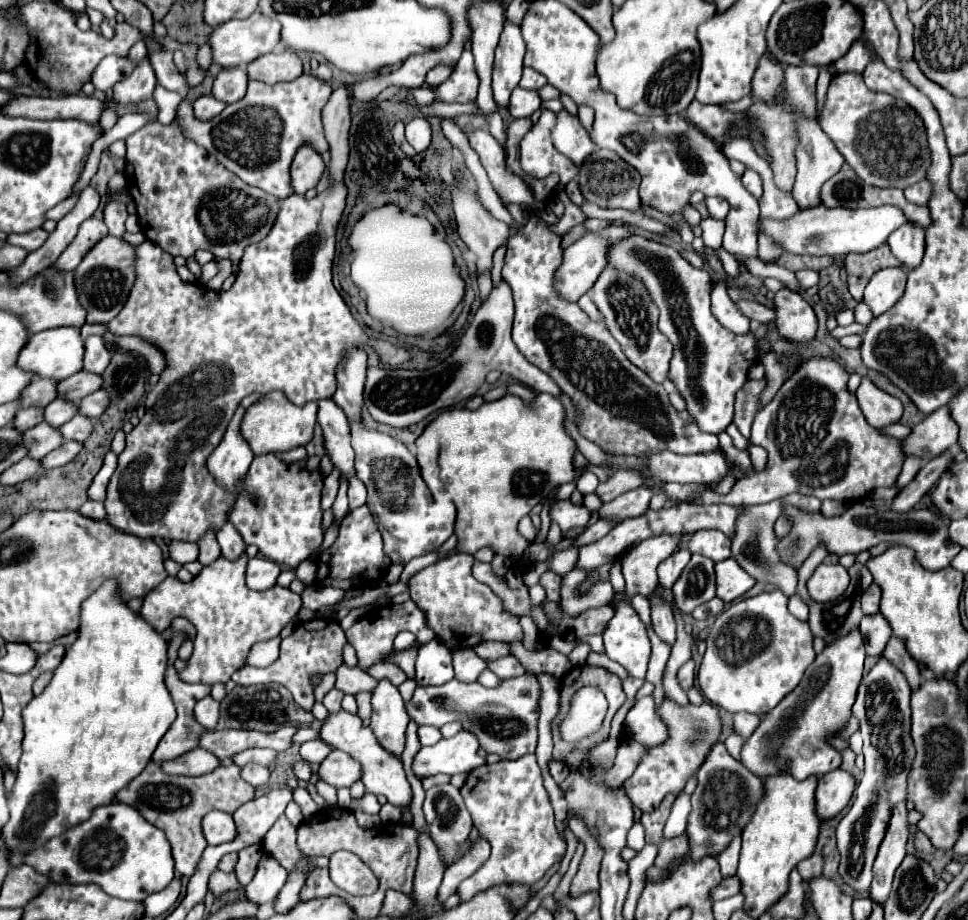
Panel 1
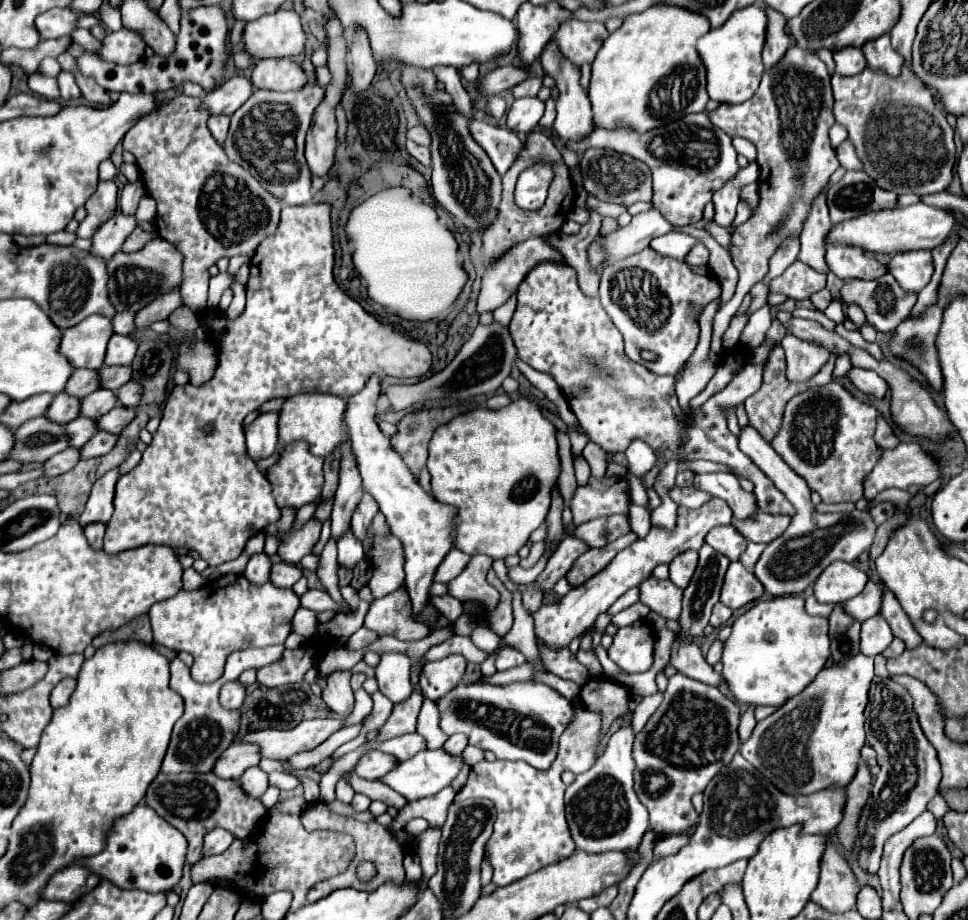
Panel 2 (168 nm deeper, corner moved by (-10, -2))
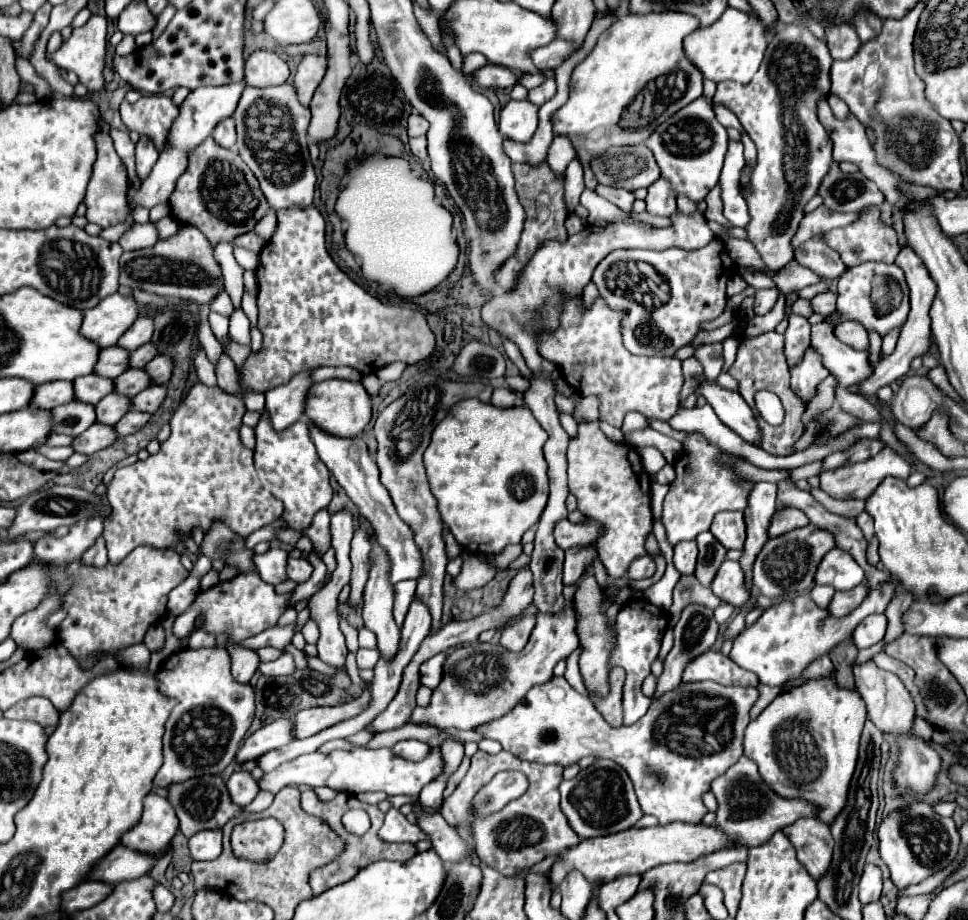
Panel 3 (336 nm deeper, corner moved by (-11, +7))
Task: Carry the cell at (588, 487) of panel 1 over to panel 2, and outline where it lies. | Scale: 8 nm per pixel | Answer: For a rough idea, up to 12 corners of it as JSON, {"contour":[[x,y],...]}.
{"contour":[[593,441],[583,449],[593,477],[607,473],[611,453]]}

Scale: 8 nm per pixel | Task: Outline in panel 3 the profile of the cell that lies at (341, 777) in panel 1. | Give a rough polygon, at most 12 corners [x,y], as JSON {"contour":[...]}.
{"contour":[[402,740],[392,750],[404,760],[418,762],[430,744],[420,740]]}

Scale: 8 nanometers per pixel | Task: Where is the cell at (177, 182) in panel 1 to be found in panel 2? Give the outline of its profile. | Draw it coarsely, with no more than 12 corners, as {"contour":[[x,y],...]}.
{"contour":[[179,95],[123,137],[159,237],[205,311],[209,267],[253,255],[281,203]]}

